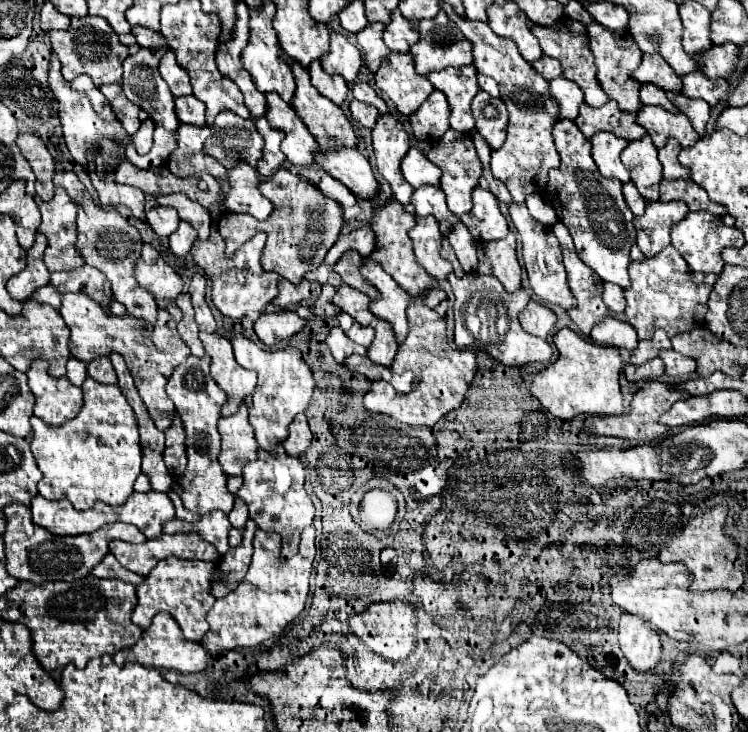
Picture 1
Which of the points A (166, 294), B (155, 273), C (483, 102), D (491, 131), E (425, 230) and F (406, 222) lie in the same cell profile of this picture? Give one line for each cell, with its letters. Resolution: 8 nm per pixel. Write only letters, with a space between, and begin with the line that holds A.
A B
C D
E
F

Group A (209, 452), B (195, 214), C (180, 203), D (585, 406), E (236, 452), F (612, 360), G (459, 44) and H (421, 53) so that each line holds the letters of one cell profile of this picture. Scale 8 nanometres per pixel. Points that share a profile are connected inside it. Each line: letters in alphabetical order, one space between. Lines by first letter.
A
B C
D F
E
G H

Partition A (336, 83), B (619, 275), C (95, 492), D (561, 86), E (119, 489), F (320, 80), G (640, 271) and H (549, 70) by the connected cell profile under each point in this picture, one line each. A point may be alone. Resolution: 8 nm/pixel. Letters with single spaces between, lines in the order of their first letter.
A F
B
C E
D
G
H

